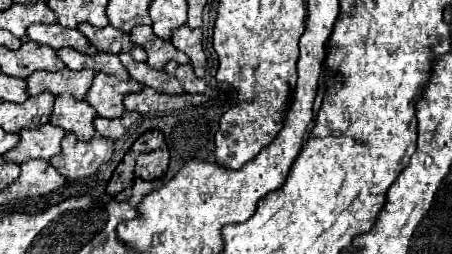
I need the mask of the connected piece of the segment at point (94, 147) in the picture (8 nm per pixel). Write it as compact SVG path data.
M66 133L62 153L52 157L50 163L68 179L94 175L102 163L112 157L112 139L96 135L90 141L80 141L76 135Z

